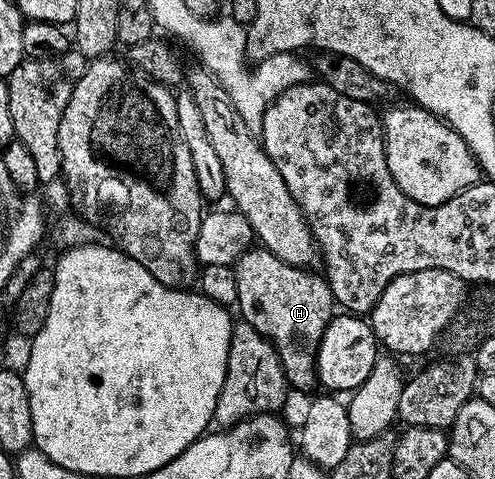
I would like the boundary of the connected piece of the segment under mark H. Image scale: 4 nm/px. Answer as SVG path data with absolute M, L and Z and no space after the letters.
M251 247L233 265L235 284L239 287L239 299L236 308L241 309L240 320L255 327L270 341L283 363L285 378L294 390L309 389L318 384L317 380L317 348L321 342L323 331L335 316L333 292L328 281L320 272L309 273L308 268L300 265L283 263L271 251L260 247Z

